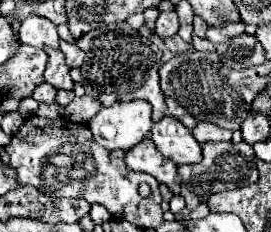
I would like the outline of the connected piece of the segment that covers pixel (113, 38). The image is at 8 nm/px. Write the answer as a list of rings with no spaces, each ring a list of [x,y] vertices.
[[[114,23],[112,27],[104,27],[104,31],[90,31],[86,37],[80,37],[76,45],[86,53],[86,61],[82,65],[84,75],[84,89],[88,95],[94,95],[102,101],[102,105],[112,105],[116,101],[132,101],[132,99],[144,99],[152,105],[152,121],[160,121],[166,115],[166,103],[164,95],[160,91],[158,83],[158,69],[164,55],[164,41],[154,33],[148,39],[142,37],[136,29],[132,29],[128,23]]]

